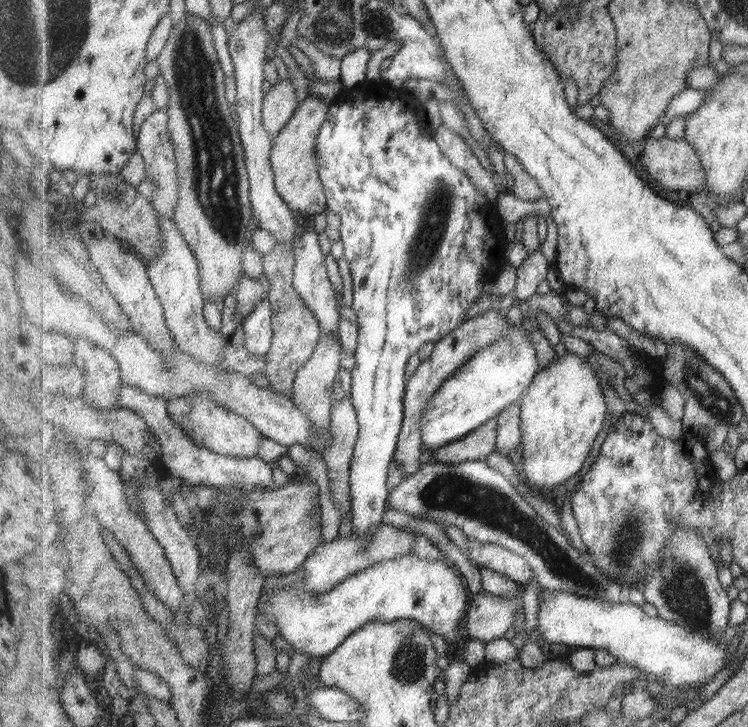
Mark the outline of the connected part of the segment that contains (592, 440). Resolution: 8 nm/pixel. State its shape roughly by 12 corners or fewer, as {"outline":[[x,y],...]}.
{"outline":[[574,353],[535,377],[520,475],[548,495],[580,472],[609,420]]}

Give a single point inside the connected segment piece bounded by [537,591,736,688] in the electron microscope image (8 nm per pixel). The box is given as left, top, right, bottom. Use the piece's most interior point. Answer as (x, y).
(679, 657)

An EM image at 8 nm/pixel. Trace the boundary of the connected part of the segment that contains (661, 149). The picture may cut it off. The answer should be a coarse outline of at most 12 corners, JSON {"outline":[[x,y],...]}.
{"outline":[[647,139],[638,160],[666,191],[706,190],[685,139]]}

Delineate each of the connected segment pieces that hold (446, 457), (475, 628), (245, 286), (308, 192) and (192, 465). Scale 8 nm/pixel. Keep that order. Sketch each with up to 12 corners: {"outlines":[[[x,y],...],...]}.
{"outlines":[[[497,419],[434,451],[431,462],[483,461],[497,449]],[[474,593],[462,626],[485,643],[513,629],[522,600]],[[243,276],[235,290],[237,312],[249,316],[269,298],[269,277]],[[307,96],[274,138],[276,190],[300,219],[328,209],[316,139],[331,104]],[[121,386],[120,406],[145,417],[160,462],[191,486],[267,489],[273,463],[199,447],[168,402]]]}

